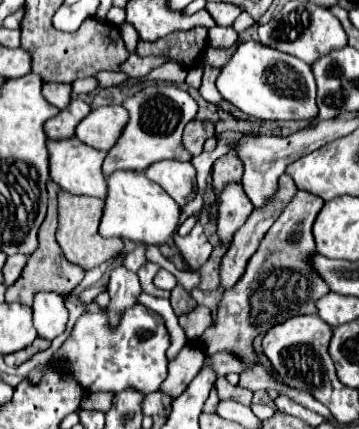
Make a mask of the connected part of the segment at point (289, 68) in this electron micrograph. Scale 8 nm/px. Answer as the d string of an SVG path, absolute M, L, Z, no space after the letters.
M254 40L236 46L232 60L220 70L216 86L228 102L260 120L308 120L318 116L312 68L296 56L272 50Z

